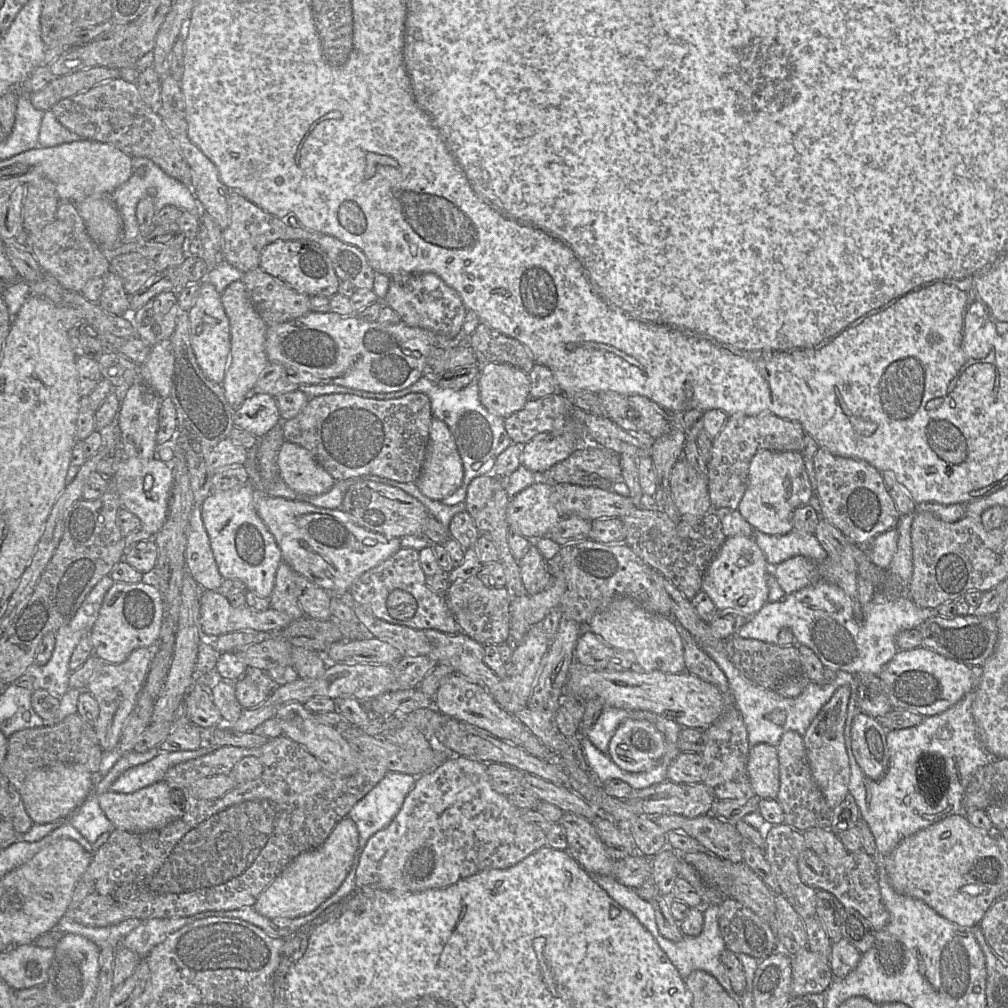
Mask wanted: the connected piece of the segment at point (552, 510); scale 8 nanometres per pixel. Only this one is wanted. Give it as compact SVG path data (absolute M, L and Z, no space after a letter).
M539 481L510 498L506 521L529 542L540 539L563 518L555 507L557 494L553 482Z

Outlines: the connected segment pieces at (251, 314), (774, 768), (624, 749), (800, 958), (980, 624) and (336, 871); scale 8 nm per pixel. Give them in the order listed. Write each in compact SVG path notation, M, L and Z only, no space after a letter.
M242 280L232 282L221 293L221 301L230 322L230 358L222 387L225 398L236 410L244 399L253 392L255 384L268 365L266 353L267 324L255 310Z
M759 743L749 750L747 772L755 796L760 799L776 799L780 787L777 748Z
M626 719L611 737L607 754L622 770L643 772L656 766L665 751L665 738L653 723Z
M801 950L792 957L792 998L807 994L824 993L834 979L829 959L810 951Z
M968 614L956 615L953 618L936 615L926 619L917 628L923 636L922 647L969 667L983 668L987 660L993 655L998 640L998 627L994 615Z
M348 816L340 820L318 848L296 856L262 891L253 908L267 918L295 918L311 913L336 892L348 875L359 845L356 824Z

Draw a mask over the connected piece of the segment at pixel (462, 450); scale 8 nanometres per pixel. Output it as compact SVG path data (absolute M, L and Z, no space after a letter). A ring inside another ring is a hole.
M423 375L418 381L416 381L414 384L412 384L411 386L403 389L403 390L400 390L400 391L397 391L397 392L390 392L390 393L395 393L395 397L392 397L392 398L373 398L373 399L378 399L378 400L389 400L389 399L394 399L394 398L400 398L400 397L403 397L409 393L415 393L415 392L420 392L420 393L424 393L425 395L428 396L429 400L430 400L430 403L431 403L431 411L432 411L432 415L433 417L436 417L437 419L443 421L449 428L454 440L455 440L455 443L456 443L456 446L457 446L457 450L458 450L458 453L459 453L459 456L460 456L460 459L462 461L462 466L463 466L463 478L462 478L462 482L461 482L461 485L459 486L459 488L453 493L451 494L450 496L444 498L441 500L441 502L445 505L448 505L448 506L453 506L453 505L456 505L458 503L464 503L465 501L465 498L466 498L466 493L467 493L467 487L469 485L469 483L476 477L478 476L483 476L483 475L488 475L488 474L491 474L493 472L493 468L494 468L494 464L495 464L495 460L497 458L497 456L503 452L507 447L509 447L513 441L509 438L506 430L505 430L505 427L504 427L504 418L502 417L499 417L499 416L496 416L492 413L490 413L481 403L480 401L480 397L479 397L479 385L478 385L478 379L475 378L473 379L468 385L466 385L465 387L463 387L462 389L460 390L453 390L453 389L449 389L449 388L441 388L439 387L436 382L435 382L435 376L427 376L427 375ZM475 462L480 462L481 463L481 466L479 467L478 470L473 470L472 469L472 465L473 463Z

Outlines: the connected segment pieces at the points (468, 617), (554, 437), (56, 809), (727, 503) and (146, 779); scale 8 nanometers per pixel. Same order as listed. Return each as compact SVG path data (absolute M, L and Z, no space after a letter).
M475 575L468 579L450 583L445 602L461 632L481 645L500 645L509 638L509 595L504 587L486 587Z
M541 433L521 446L520 464L542 474L576 449L576 438L572 434Z
M61 764L31 772L19 789L25 809L34 824L66 820L93 790L93 774L81 764Z
M774 413L732 414L714 438L708 468L708 491L713 509L737 509L748 486L749 468L754 455L763 450L799 451L805 436L803 426Z
M201 747L196 750L184 750L184 751L178 751L178 752L160 752L152 760L144 764L139 764L135 767L132 767L126 770L124 773L122 773L111 784L110 791L113 791L113 792L116 791L117 793L124 793L124 794L134 793L154 783L163 781L166 771L172 766L209 754L213 752L216 748L219 748L219 747Z

